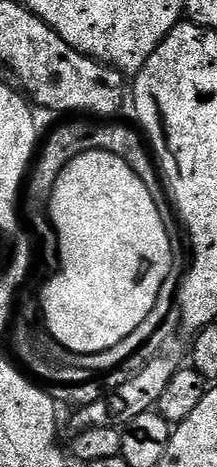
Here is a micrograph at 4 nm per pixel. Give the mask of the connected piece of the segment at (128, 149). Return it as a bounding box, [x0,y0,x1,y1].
[25,121,177,224]

